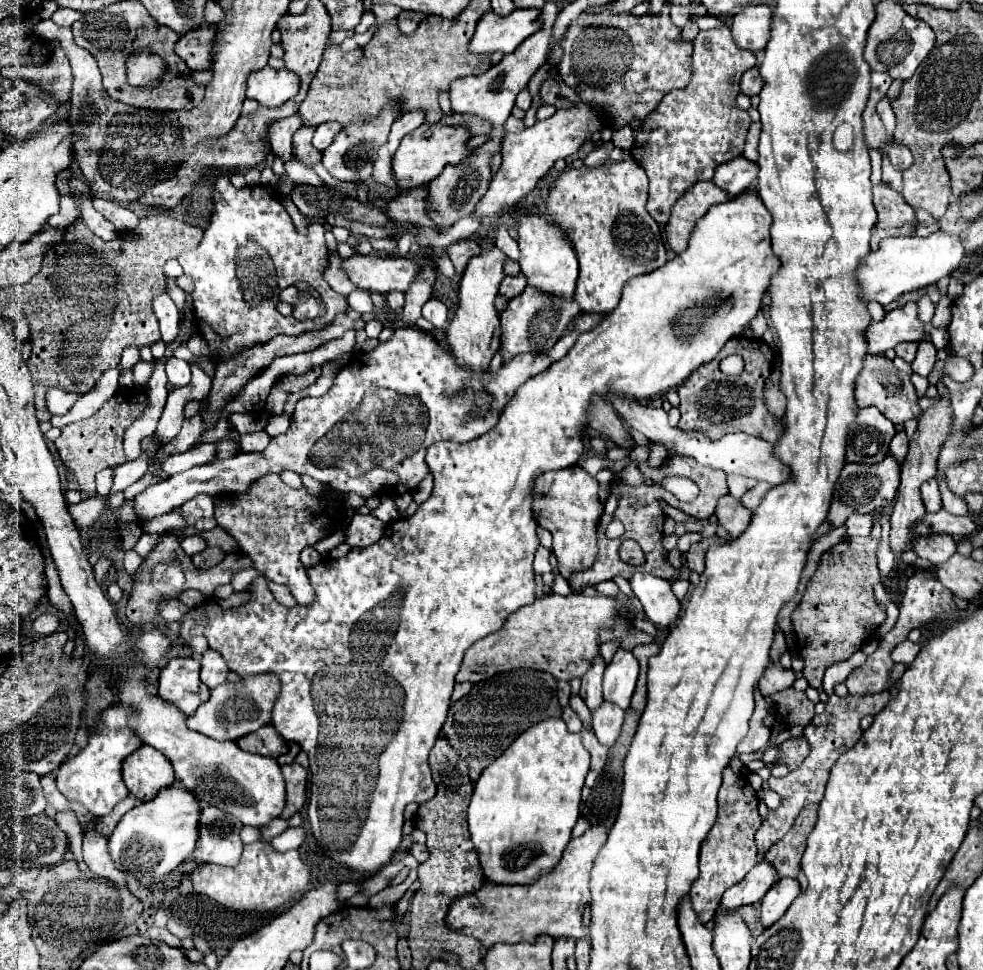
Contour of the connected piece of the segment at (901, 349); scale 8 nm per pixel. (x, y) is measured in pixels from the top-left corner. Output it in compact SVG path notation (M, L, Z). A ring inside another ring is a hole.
M900 343L894 351L898 357L902 357L906 363L912 363L914 361L914 355L916 355L916 349L918 349L918 343Z

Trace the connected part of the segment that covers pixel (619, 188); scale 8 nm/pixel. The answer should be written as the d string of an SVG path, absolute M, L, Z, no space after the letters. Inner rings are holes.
M626 159L622 163L602 165L594 169L586 165L580 169L568 169L558 175L556 187L550 189L550 197L548 197L550 221L564 227L578 253L580 275L578 275L574 299L578 301L584 313L608 315L618 307L622 287L628 279L636 275L652 273L654 269L662 267L668 261L666 247L660 237L660 227L646 211L646 195L648 195L648 177L634 159Z

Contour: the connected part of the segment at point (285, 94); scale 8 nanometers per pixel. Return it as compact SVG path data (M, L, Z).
M264 67L248 77L246 95L264 107L280 107L288 99L296 97L300 89L300 79L288 69Z

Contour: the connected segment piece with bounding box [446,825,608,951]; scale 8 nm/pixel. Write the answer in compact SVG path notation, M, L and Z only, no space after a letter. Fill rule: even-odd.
M590 827L584 835L572 837L562 861L556 865L556 869L548 875L542 875L532 885L494 885L484 883L478 891L468 893L452 901L448 915L446 915L446 927L474 937L480 941L482 951L490 949L496 943L534 943L536 935L548 933L550 937L572 937L580 939L588 935L588 929L582 925L582 913L590 897L588 881L590 881L590 869L594 865L594 857L600 851L600 847L606 843L608 829L606 827Z

